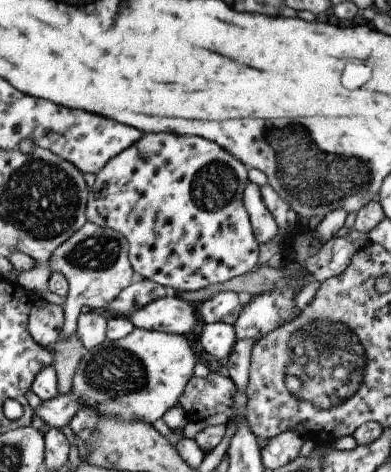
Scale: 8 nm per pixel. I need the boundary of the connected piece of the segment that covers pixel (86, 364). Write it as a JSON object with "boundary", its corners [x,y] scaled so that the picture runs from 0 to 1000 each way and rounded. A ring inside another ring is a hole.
{"boundary":[[[340,699],[302,722],[269,718],[258,729],[223,739],[199,767],[199,786],[187,794],[176,835],[153,835],[130,847],[102,852],[102,858],[84,869],[123,898],[125,905],[161,907],[174,900],[184,881],[202,864],[228,864],[248,875],[248,881],[292,886],[309,894],[363,894],[386,898],[409,888],[427,867],[453,856],[453,845],[476,809],[494,794],[494,778],[506,758],[486,742],[478,725],[481,712],[455,708],[427,708],[394,699]]]}

